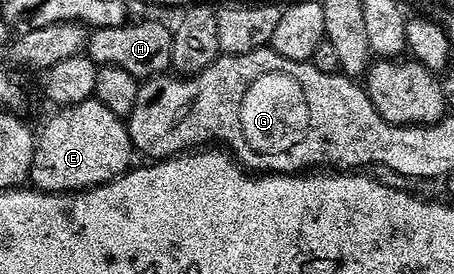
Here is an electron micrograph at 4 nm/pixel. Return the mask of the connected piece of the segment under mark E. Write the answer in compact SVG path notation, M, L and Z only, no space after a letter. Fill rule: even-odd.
M93 97L78 105L61 107L55 113L57 115L38 131L36 152L34 153L30 176L31 186L35 190L55 191L57 193L88 190L90 193L94 193L94 187L117 179L133 166L134 148L128 136L127 122L112 113L98 98Z

